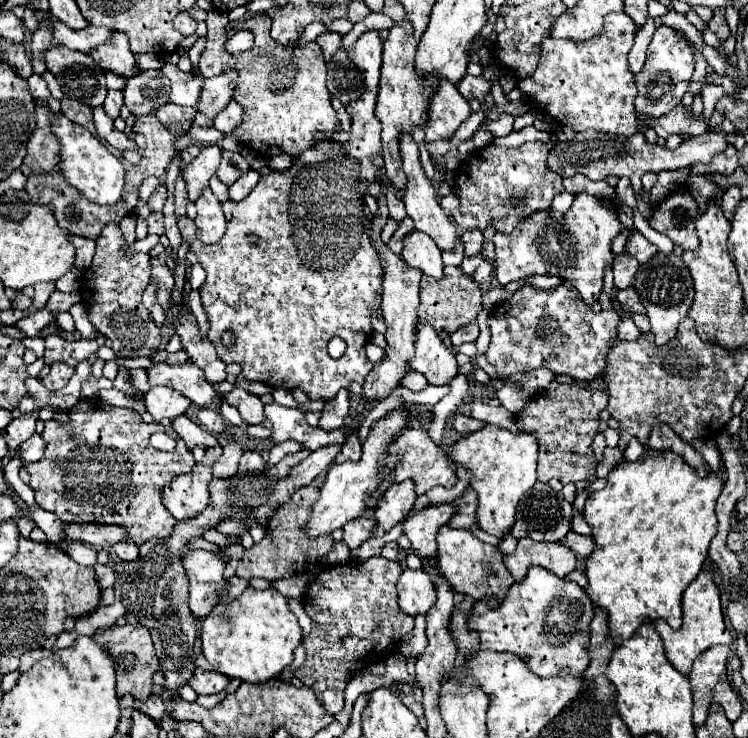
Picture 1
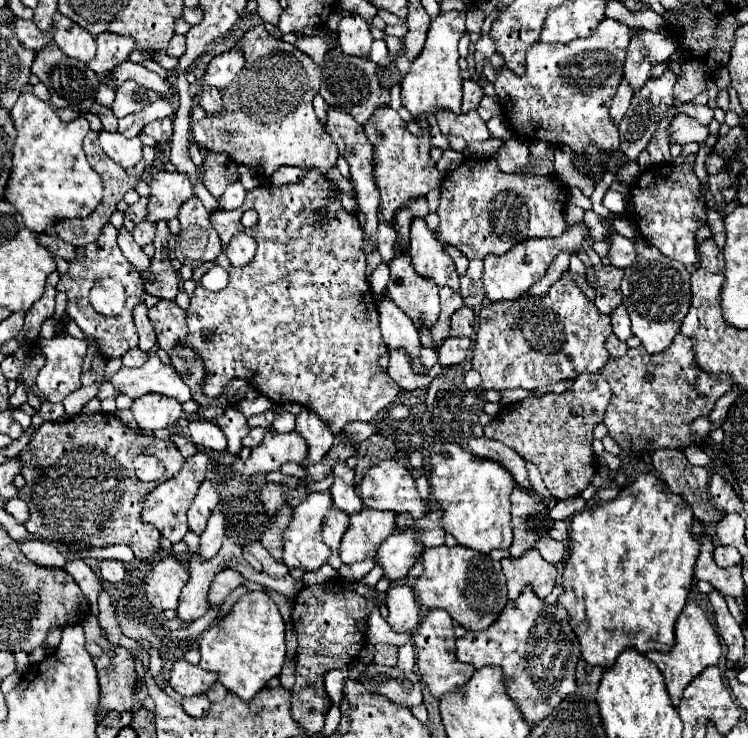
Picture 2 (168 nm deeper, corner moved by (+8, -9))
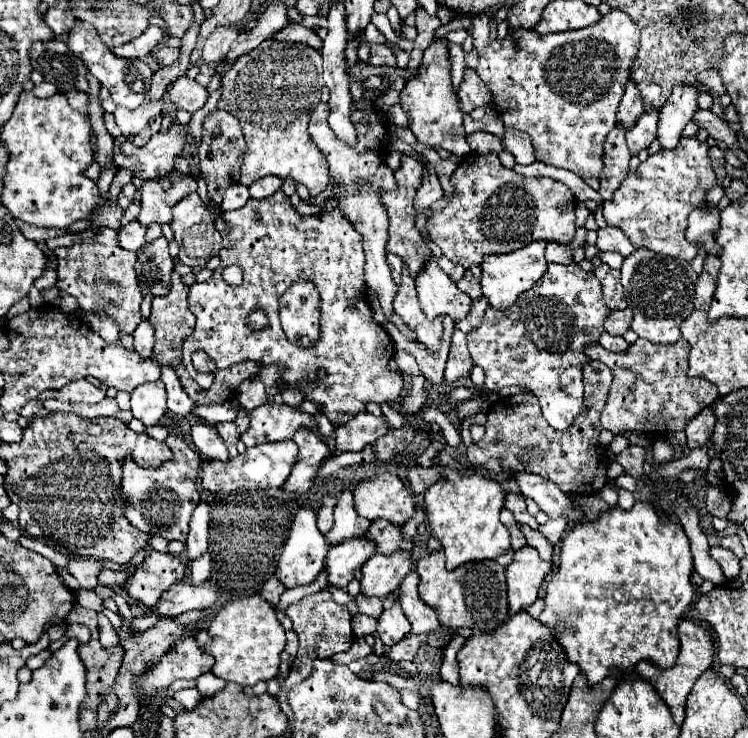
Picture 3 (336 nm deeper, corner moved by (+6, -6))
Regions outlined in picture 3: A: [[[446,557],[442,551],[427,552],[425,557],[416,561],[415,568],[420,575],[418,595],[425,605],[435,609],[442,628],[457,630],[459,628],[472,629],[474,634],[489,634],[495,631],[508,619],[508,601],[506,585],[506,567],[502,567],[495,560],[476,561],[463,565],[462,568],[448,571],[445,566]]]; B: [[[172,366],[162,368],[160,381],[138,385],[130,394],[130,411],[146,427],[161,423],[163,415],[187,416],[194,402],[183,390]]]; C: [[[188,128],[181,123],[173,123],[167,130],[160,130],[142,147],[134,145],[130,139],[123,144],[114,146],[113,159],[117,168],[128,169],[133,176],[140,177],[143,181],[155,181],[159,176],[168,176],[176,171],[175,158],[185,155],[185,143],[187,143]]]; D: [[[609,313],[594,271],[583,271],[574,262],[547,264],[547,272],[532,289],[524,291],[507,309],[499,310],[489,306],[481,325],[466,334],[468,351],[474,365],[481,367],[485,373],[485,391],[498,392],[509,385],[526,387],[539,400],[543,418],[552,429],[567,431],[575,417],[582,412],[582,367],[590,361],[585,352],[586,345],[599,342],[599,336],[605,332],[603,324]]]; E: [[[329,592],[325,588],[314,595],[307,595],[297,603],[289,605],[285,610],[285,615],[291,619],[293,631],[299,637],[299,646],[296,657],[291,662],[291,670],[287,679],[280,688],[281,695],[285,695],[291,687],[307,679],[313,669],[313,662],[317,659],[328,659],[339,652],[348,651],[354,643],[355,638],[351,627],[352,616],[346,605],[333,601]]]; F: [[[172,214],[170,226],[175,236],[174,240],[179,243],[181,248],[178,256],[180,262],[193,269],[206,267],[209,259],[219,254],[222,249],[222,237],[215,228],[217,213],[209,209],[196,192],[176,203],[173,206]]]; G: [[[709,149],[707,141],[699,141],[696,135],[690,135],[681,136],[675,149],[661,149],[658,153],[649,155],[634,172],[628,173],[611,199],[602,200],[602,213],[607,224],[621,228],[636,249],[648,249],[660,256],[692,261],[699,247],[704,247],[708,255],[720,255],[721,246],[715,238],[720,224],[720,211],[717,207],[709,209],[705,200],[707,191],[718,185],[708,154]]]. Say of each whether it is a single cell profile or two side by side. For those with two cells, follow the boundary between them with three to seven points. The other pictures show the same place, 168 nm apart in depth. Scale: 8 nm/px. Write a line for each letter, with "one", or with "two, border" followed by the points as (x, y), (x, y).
A: one
B: two, border (160, 380), (165, 390), (167, 414)
C: one
D: one
E: one
F: one
G: two, border (706, 205), (696, 207), (689, 214), (684, 232), (684, 236), (698, 247)

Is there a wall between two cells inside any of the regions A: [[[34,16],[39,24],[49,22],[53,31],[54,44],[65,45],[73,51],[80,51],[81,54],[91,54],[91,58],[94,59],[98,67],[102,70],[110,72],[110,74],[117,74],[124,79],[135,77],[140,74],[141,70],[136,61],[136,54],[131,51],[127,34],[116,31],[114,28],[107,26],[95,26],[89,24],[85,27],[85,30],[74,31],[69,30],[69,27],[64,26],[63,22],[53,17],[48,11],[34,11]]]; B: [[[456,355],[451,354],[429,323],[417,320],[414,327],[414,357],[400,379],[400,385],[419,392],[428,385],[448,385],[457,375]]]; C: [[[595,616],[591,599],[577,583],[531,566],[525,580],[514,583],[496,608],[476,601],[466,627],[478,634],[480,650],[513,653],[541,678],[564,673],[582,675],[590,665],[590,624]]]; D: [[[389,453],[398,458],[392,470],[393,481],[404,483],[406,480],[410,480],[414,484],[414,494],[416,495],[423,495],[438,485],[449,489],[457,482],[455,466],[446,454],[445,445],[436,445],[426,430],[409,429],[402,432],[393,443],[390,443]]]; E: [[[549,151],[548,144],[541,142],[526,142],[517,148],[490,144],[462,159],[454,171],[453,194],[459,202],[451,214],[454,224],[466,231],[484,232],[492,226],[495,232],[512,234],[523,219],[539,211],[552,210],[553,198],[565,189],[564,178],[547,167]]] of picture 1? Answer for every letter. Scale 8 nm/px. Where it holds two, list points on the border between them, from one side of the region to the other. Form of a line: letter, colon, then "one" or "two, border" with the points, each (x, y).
A: two, border (115, 32), (109, 42), (98, 46), (91, 54)
B: two, border (409, 366), (420, 372), (429, 384)
C: one
D: one
E: one

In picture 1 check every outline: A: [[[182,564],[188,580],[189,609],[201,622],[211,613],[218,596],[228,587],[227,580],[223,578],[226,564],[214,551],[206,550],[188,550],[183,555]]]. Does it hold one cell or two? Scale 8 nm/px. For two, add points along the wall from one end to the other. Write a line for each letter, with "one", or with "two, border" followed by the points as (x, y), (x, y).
A: one

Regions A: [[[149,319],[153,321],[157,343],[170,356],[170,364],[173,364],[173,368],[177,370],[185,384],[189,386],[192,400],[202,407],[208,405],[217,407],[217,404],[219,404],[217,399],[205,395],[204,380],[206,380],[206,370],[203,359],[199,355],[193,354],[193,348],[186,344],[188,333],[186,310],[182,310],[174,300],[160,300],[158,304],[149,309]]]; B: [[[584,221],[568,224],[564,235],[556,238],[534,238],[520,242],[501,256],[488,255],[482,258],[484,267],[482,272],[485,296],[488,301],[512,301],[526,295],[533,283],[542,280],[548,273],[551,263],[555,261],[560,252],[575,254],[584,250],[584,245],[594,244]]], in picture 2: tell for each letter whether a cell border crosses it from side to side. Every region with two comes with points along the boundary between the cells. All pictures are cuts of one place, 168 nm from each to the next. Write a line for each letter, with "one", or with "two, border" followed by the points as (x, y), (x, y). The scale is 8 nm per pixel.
A: one
B: one

